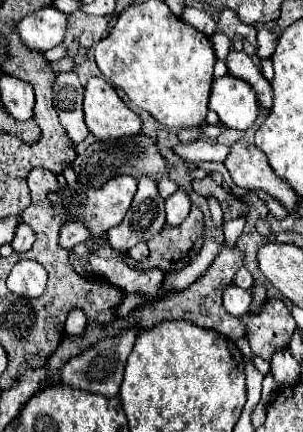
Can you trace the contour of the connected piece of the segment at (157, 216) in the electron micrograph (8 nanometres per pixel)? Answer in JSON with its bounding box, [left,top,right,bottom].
[108,177,166,253]

